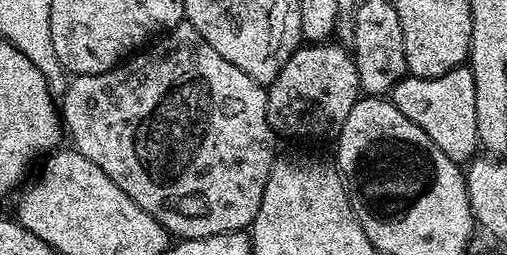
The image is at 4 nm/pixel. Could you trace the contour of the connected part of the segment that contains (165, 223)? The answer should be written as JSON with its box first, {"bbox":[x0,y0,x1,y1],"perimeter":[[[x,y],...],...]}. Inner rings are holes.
{"bbox":[61,21,277,239],"perimeter":[[[186,21],[178,23],[172,31],[156,38],[150,47],[151,51],[140,50],[105,73],[76,75],[64,86],[61,92],[61,123],[66,134],[68,131],[72,141],[75,142],[72,143],[74,150],[89,157],[89,161],[93,161],[93,165],[97,165],[97,169],[101,169],[101,173],[105,173],[105,177],[109,177],[109,181],[117,185],[117,189],[133,197],[133,201],[137,201],[137,205],[141,205],[145,213],[152,215],[172,237],[196,239],[213,237],[213,233],[229,233],[250,228],[257,217],[258,209],[261,208],[262,194],[265,193],[271,167],[277,160],[275,153],[277,136],[272,131],[267,116],[268,88],[262,83],[253,81],[249,73],[241,73],[237,65],[225,61],[225,57],[221,57],[221,53],[217,53],[217,49],[213,49],[213,45],[209,45],[209,41],[205,41],[205,37],[201,37],[201,33],[197,33],[197,29],[193,29],[193,25]]]}

